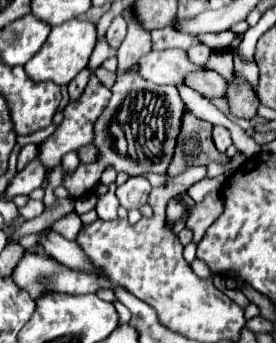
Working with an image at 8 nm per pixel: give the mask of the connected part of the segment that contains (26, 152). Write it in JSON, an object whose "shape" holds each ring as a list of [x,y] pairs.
{"shape":[[[29,143],[29,145],[21,147],[21,151],[19,151],[19,161],[17,161],[17,171],[23,171],[25,165],[27,165],[29,161],[33,161],[35,157],[37,157],[37,145],[35,145],[35,143]]]}

